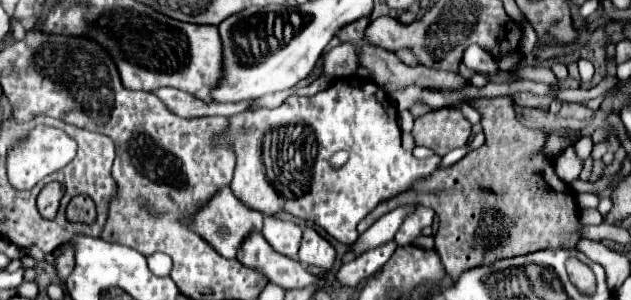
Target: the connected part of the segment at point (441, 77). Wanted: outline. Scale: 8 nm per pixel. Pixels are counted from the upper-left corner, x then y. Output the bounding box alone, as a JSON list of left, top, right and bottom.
[337,16,465,92]

